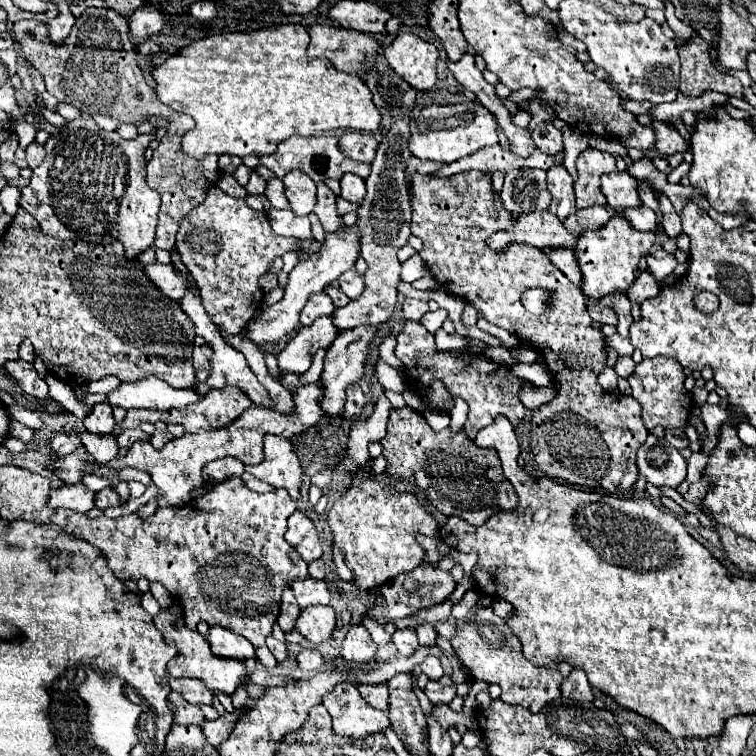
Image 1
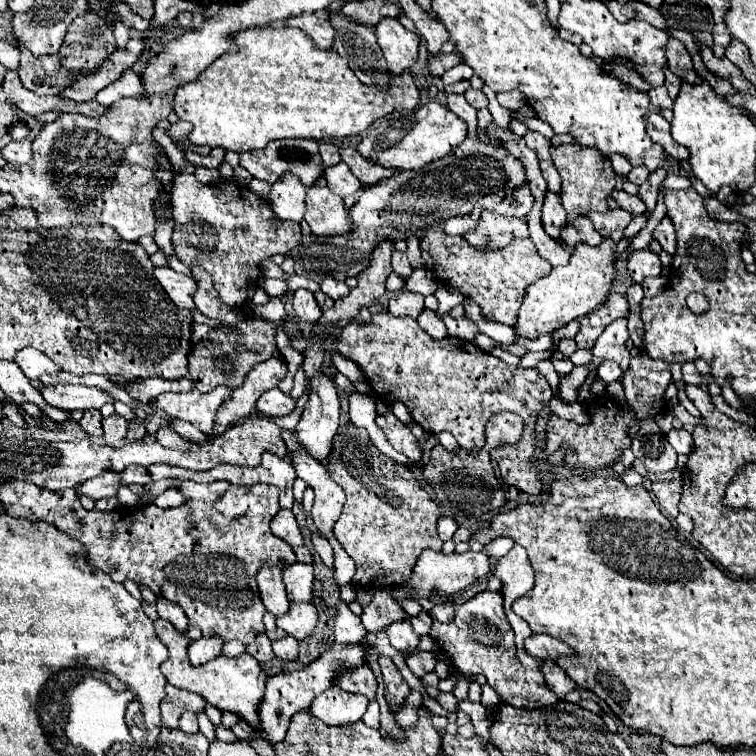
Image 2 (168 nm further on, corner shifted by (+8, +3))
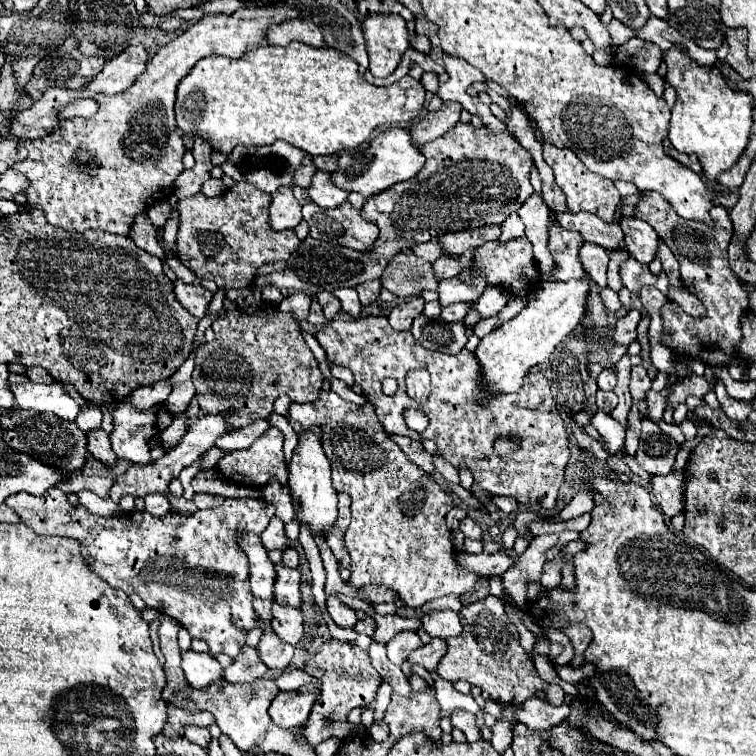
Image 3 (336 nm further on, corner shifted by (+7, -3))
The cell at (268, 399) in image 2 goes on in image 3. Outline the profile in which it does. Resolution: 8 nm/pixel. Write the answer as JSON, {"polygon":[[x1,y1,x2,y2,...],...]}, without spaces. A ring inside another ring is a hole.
{"polygon":[[322,390,318,402,312,404,294,402,290,406,288,422,296,434,302,434,312,426,322,428,322,448,332,466,332,484,338,492,348,492,352,498,350,506,352,522,344,536,348,554,352,558,350,586,362,588,370,582,380,582,398,592,398,596,410,608,420,608,428,600,448,594,464,596,474,588,476,572,464,570,456,564,452,532,448,530,444,520,446,512,454,506,454,498,446,490,442,490,434,476,430,476,428,472,418,468,412,460,408,460,400,446,390,436,386,436,370,402,356,406,342,400,334,390]]}

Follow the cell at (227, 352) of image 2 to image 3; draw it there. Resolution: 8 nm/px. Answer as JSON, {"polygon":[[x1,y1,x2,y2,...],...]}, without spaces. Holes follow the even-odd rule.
{"polygon":[[260,302,248,308,230,310,224,318,218,318,212,324,216,334,214,342,204,344,196,352,196,368,192,382,196,384,196,400,204,414,226,414,230,430,244,428,256,420,268,420,272,414,272,404,276,398,286,394,292,402,316,402,322,390,324,374,318,368,318,362,310,348,304,344,300,326,292,314,284,314,274,304]]}

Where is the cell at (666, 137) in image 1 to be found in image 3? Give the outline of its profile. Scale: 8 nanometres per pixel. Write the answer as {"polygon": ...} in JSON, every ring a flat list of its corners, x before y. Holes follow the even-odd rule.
{"polygon":[[668,150,668,154,674,158,674,160,678,160,680,164,684,164,684,166,688,166,688,168,692,168,696,174,702,174,702,166,700,166,700,162,698,162,698,158,694,156,694,154,682,154,682,152,678,152,678,150]]}

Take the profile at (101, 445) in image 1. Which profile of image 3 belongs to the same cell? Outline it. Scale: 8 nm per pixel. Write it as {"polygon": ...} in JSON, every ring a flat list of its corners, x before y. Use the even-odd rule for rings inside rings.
{"polygon":[[118,404,114,410,112,448,120,460,146,464,150,462,148,440,172,424,172,414,164,404,148,410,136,410,132,404]]}

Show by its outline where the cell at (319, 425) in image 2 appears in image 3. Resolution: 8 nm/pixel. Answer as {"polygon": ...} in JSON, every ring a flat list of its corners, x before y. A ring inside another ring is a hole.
{"polygon":[[310,428,310,430,306,430,306,434,302,434,298,438,298,446,296,446,290,466,288,466,288,474,290,474,290,480,288,480,290,496,298,500,298,510,294,514,294,520,298,524,306,524,308,530,312,532,312,536,326,538,338,518,338,508,336,508,338,492,332,488,330,462,322,452,318,428]]}

